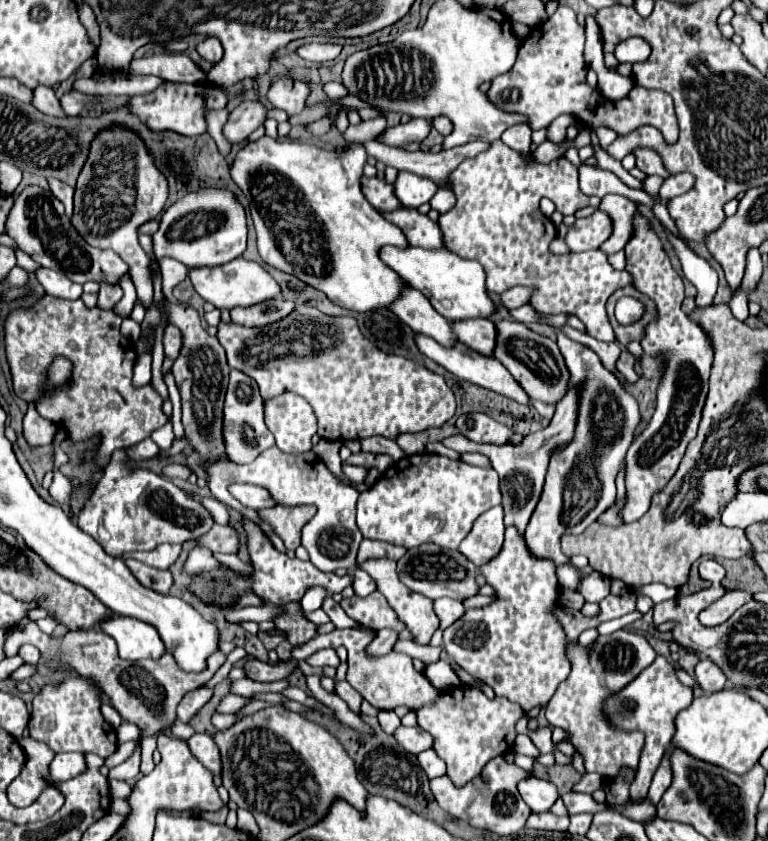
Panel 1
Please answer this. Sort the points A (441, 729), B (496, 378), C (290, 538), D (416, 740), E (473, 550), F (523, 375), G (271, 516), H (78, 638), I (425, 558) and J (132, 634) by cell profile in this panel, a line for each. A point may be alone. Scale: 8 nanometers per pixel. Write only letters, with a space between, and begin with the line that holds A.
A
B
C G
D
E
F
H
I
J

